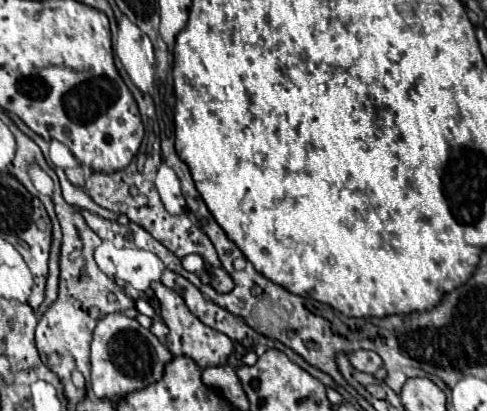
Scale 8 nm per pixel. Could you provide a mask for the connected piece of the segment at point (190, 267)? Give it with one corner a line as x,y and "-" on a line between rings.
187,255
187,257
183,257
183,267
191,273
201,273
205,267
205,261
201,255

